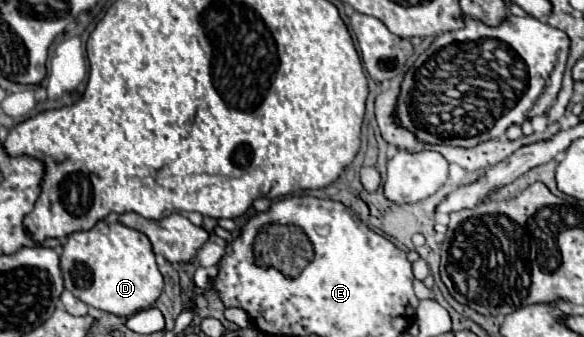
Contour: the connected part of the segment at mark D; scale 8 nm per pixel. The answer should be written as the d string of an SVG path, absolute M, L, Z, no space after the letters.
M101 220L91 230L69 234L61 254L61 272L65 288L79 300L125 318L151 308L163 291L163 275L155 264L149 238L121 222Z

